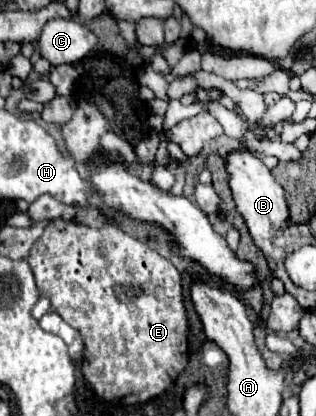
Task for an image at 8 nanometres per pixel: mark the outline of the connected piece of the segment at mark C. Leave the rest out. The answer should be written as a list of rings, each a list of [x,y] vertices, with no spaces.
[[[58,18],[42,26],[36,46],[42,58],[46,58],[52,66],[60,66],[82,60],[96,42],[96,36],[84,24]]]

